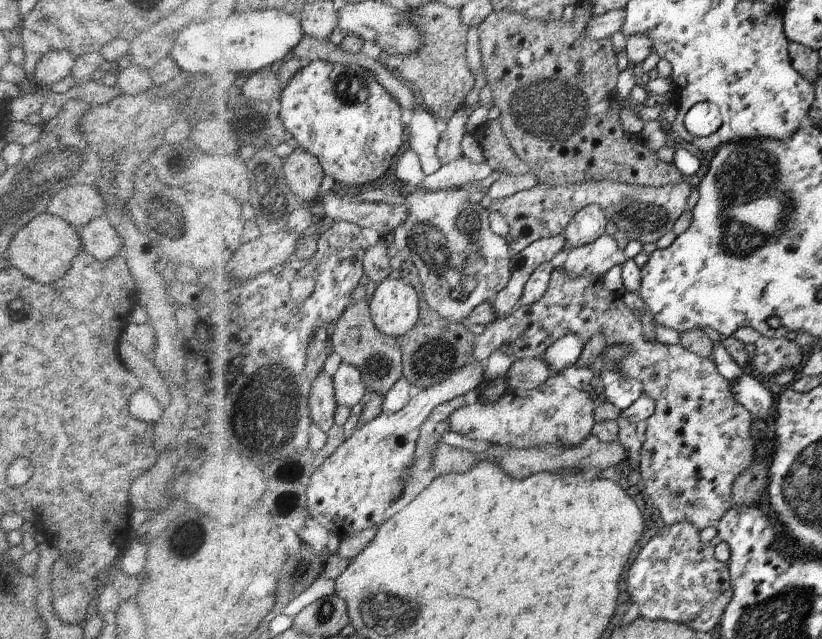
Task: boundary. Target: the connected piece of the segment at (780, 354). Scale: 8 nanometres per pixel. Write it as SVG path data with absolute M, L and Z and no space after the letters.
M750 327L739 328L734 337L746 344L754 344L754 358L750 360L750 372L762 381L770 384L777 372L785 368L794 368L802 360L800 347L796 341L780 337L779 339L762 336Z

